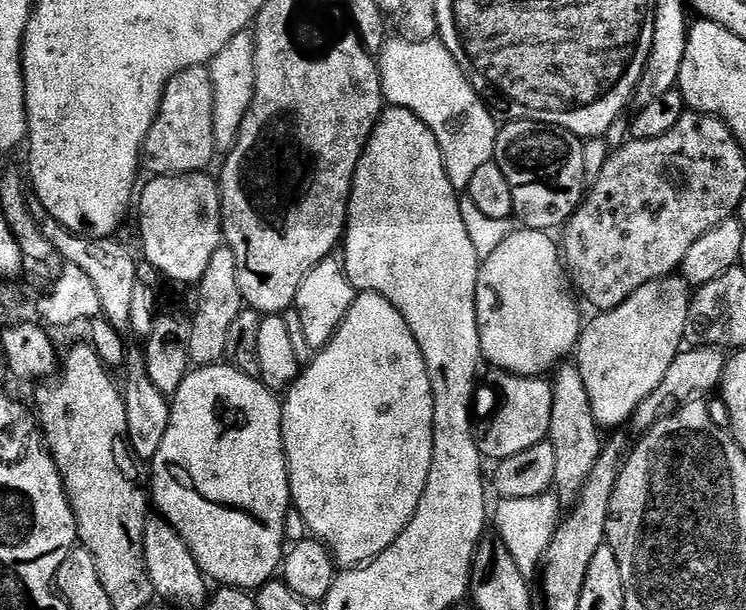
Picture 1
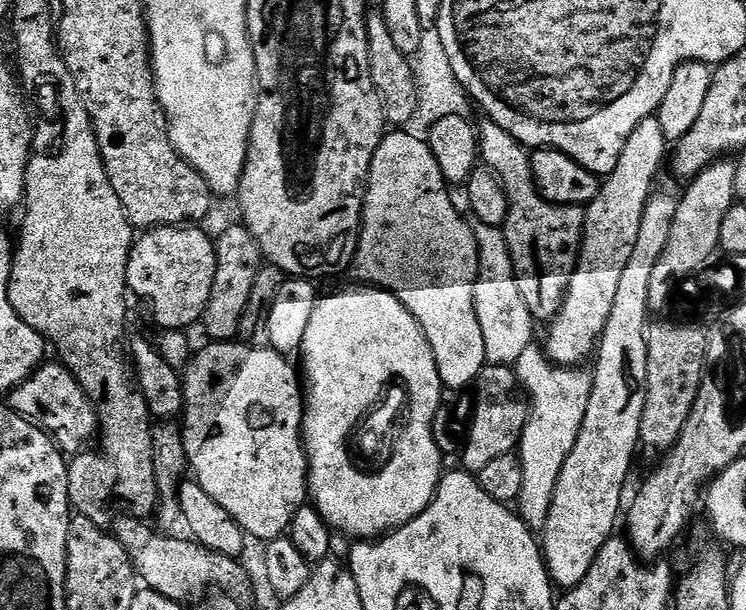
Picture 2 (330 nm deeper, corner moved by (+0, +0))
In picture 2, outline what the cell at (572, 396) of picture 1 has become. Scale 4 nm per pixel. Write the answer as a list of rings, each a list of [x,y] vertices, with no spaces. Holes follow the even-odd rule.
[[[487,118],[481,120],[481,124],[478,124],[479,159],[482,161],[483,167],[499,178],[500,185],[504,188],[508,199],[508,217],[503,230],[512,255],[512,265],[516,271],[516,281],[518,290],[522,294],[522,302],[526,302],[533,321],[550,322],[560,312],[564,296],[568,293],[568,283],[572,272],[576,269],[580,242],[584,239],[585,209],[551,204],[549,200],[543,200],[532,177],[529,149],[525,145],[519,144],[511,134],[502,130],[502,126],[498,126],[494,121]]]

